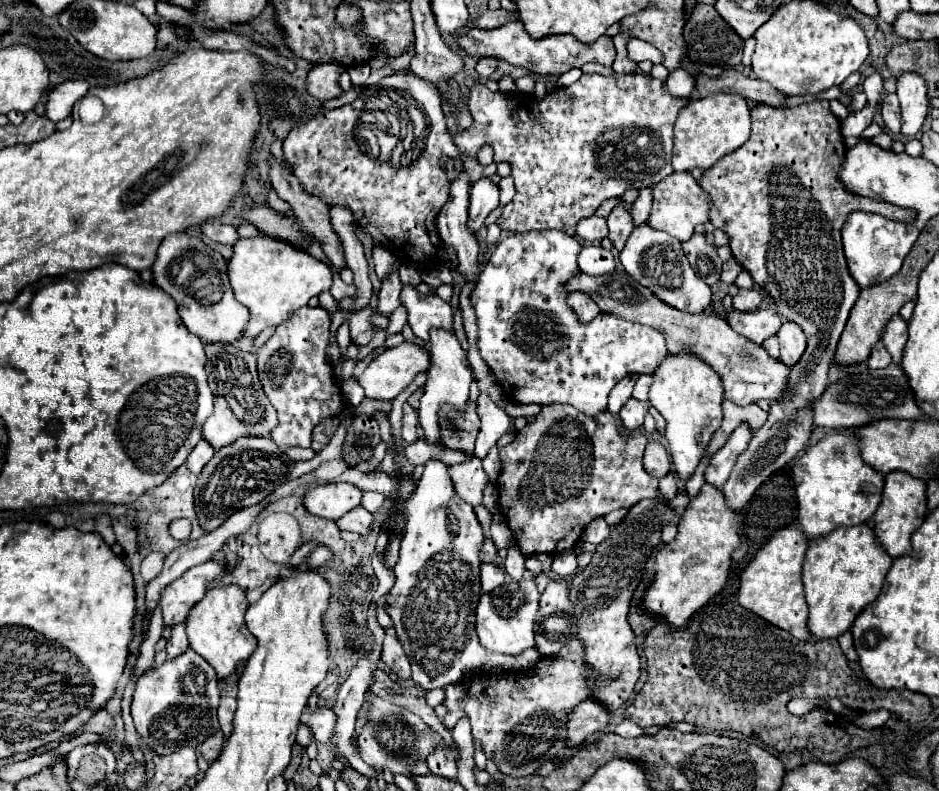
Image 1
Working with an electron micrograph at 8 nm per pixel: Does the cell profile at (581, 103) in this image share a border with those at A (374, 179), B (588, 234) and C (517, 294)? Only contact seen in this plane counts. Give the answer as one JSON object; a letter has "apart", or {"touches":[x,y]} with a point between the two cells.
{"A":{"touches":[454,144]},"B":{"touches":[580,220]},"C":{"touches":[541,230]}}

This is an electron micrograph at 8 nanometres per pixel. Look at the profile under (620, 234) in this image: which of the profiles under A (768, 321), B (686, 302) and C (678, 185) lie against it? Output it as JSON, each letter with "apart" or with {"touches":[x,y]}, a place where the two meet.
{"A":"apart","B":{"touches":[626,241]},"C":"apart"}

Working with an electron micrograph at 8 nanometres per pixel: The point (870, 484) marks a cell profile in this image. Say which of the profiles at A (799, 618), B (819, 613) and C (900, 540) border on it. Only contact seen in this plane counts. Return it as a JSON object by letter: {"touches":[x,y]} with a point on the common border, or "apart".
{"A":{"touches":[802,532]},"B":{"touches":[836,528]},"C":{"touches":[880,499]}}

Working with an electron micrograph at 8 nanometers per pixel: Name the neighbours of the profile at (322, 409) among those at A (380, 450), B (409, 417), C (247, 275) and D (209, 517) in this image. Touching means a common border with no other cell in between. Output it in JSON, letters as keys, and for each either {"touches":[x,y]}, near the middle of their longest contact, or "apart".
{"A":"apart","B":"apart","C":{"touches":[292,314]},"D":{"touches":[276,443]}}

